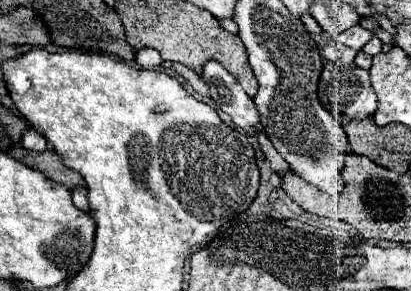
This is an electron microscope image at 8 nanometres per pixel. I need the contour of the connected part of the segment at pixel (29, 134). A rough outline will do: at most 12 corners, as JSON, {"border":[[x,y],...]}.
{"border":[[24,129],[22,145],[32,151],[46,151],[46,139],[34,129]]}

